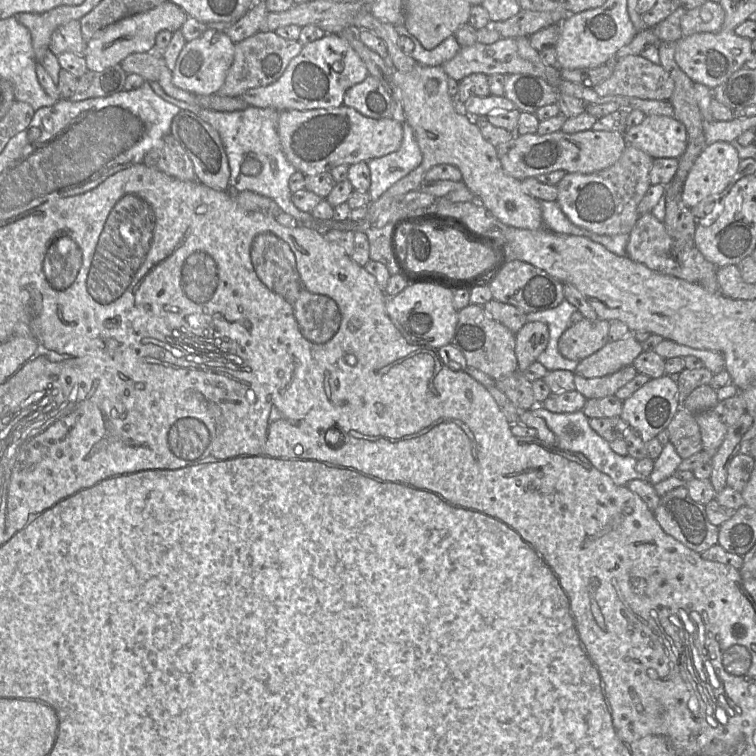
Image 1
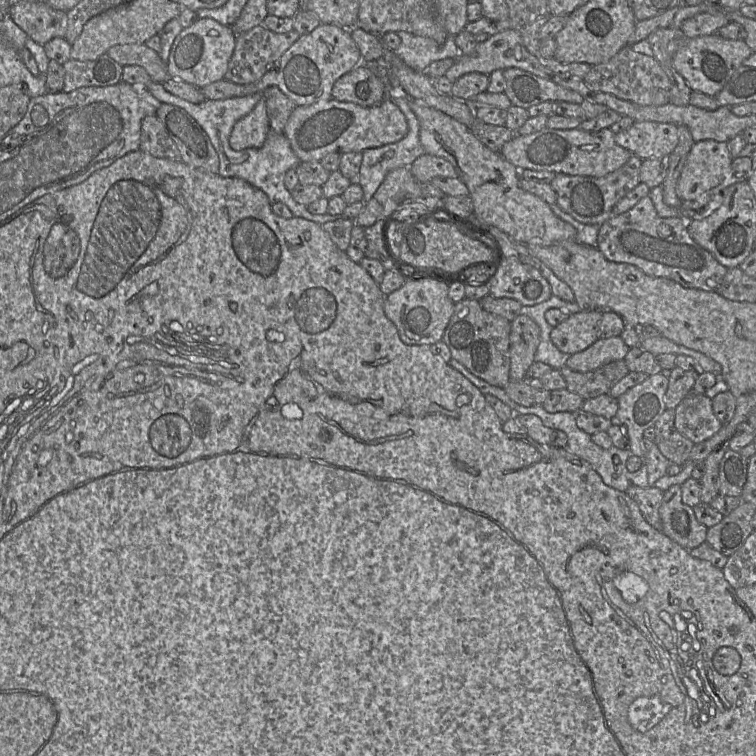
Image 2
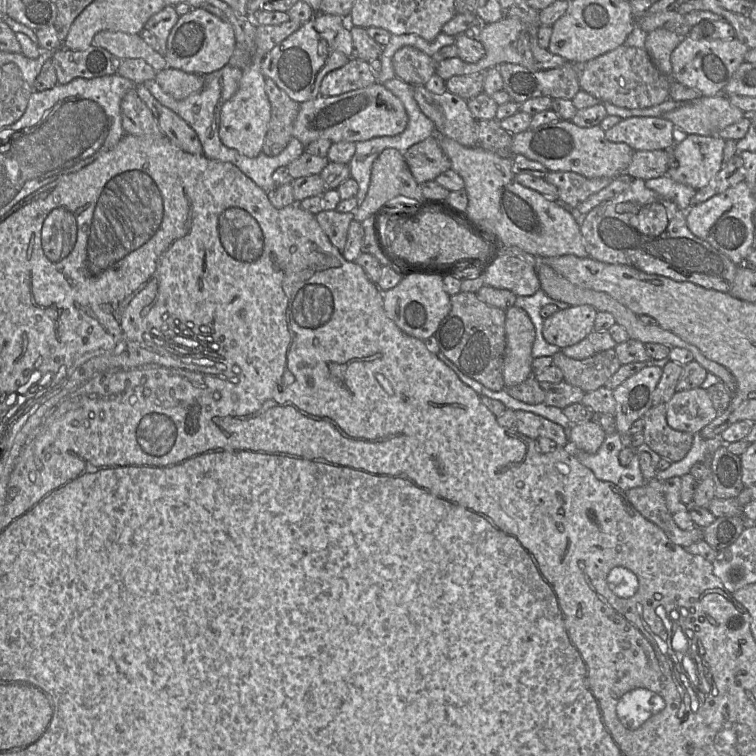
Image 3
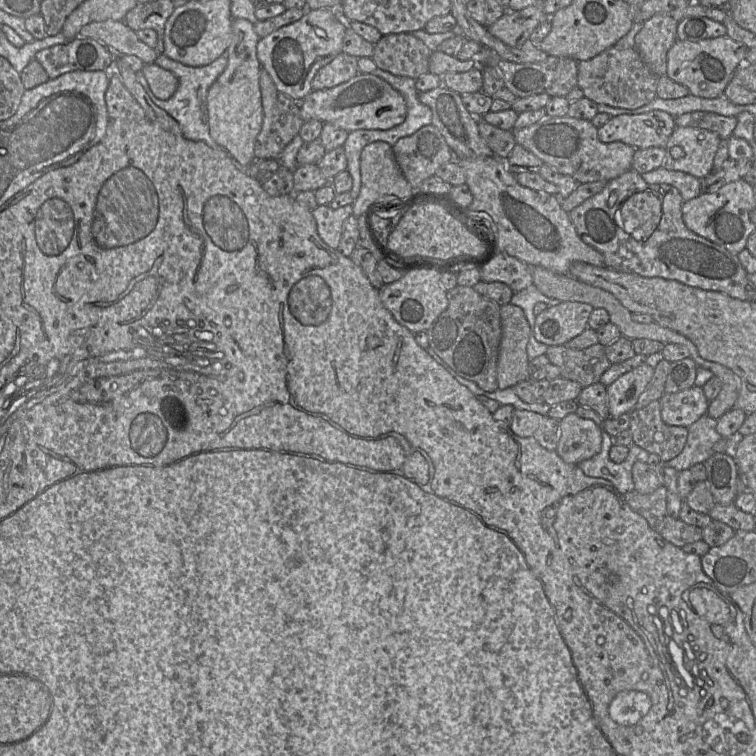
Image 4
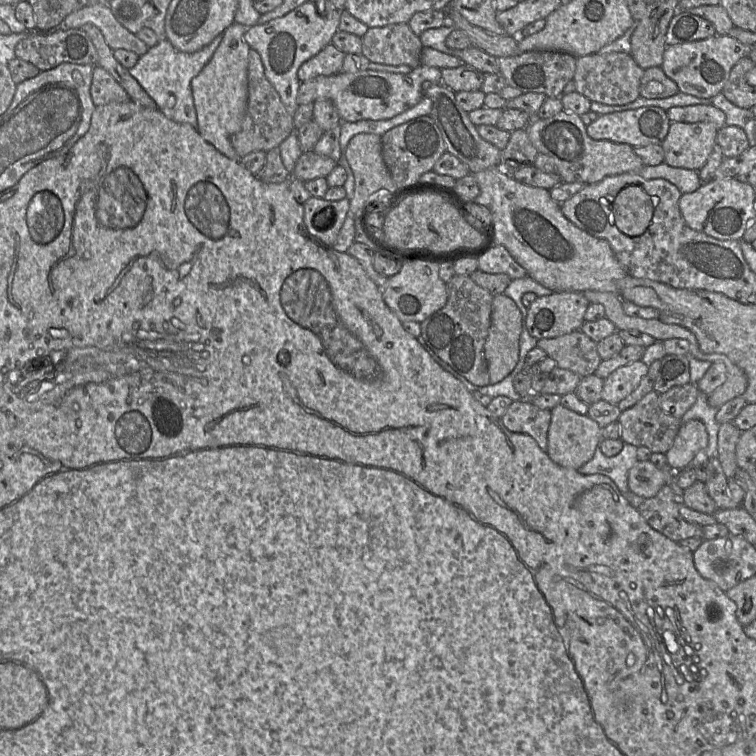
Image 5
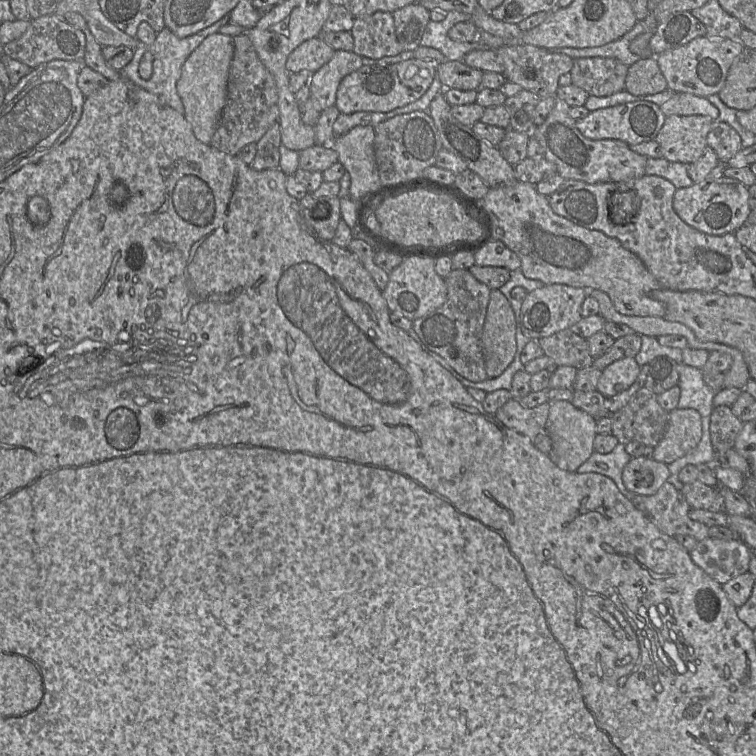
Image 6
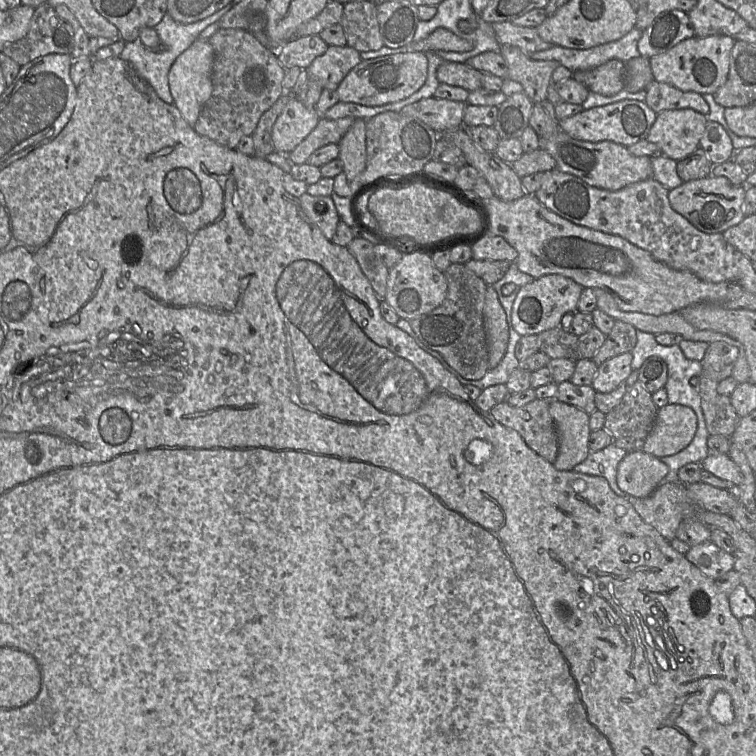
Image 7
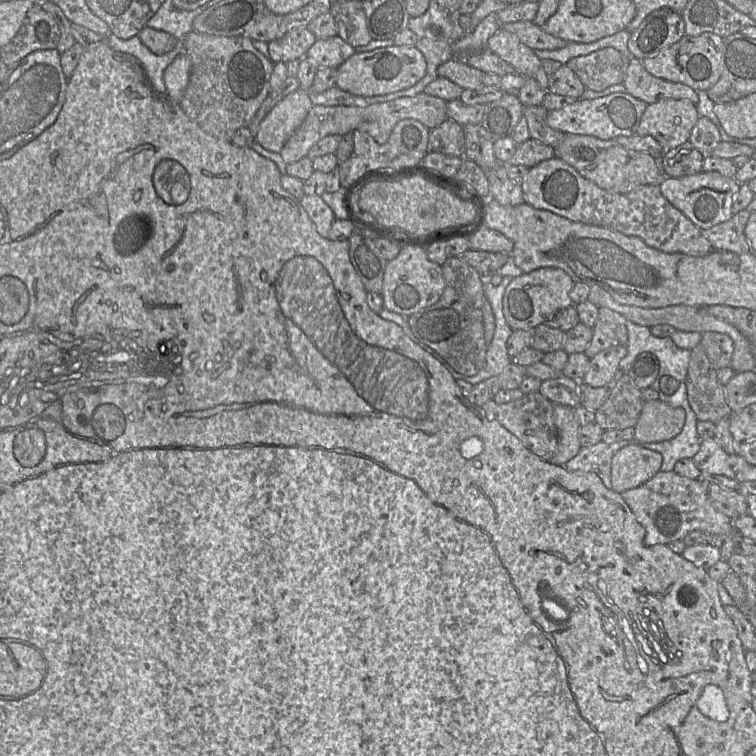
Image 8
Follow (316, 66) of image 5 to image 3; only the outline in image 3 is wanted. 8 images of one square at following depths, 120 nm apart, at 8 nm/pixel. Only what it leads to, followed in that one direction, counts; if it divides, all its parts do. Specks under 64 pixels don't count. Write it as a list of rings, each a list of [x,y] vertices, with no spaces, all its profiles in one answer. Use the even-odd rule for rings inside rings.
[[[351,58],[344,66],[329,72],[320,85],[320,95],[340,94],[367,87],[378,82],[368,62]]]

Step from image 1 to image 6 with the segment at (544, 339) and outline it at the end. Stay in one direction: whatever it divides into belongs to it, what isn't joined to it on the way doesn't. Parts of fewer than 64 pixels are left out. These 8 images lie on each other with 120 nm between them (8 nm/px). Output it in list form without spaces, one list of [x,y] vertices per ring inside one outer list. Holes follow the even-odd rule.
[[[491,290],[482,330],[482,351],[488,378],[500,376],[513,362],[516,350],[513,308],[500,290]]]

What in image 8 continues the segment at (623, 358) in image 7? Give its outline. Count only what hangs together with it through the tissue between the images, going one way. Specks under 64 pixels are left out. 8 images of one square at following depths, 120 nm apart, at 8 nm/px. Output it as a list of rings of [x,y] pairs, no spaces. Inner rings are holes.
[[[614,346],[599,352],[590,359],[589,368],[580,382],[591,387],[605,386],[614,379],[626,354],[626,346]]]

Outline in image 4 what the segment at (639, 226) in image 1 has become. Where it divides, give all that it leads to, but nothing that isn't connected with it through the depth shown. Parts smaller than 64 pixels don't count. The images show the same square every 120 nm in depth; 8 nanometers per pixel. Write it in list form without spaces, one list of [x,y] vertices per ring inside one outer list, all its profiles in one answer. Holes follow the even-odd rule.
[[[629,169],[609,181],[601,192],[571,210],[569,217],[579,237],[603,255],[608,268],[643,277],[674,280],[694,288],[722,292],[742,301],[754,300],[754,288],[738,255],[689,230],[682,219],[683,202],[675,187],[668,184],[648,184],[641,174]],[[645,190],[653,192],[660,199],[662,217],[653,235],[639,242],[622,228],[619,207],[631,195]],[[613,192],[618,198],[614,206],[610,207],[608,199]]]

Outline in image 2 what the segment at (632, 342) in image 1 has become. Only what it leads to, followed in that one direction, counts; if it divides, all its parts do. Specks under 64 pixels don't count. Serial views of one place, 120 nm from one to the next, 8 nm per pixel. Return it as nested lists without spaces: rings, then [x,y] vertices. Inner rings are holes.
[[[620,336],[599,338],[587,349],[570,355],[566,366],[577,372],[593,371],[610,362],[624,360],[629,350]]]

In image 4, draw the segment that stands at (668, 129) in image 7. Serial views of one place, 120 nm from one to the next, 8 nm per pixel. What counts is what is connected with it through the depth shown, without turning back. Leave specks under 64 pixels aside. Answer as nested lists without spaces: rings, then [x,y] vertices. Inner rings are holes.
[[[676,127],[665,146],[666,157],[662,167],[704,179],[712,171],[720,141],[721,137],[716,132]]]

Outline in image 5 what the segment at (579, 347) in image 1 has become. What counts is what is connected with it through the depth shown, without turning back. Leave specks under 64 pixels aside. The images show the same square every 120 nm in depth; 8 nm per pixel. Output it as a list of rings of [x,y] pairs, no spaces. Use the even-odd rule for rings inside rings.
[[[557,291],[537,298],[527,307],[526,327],[536,339],[556,338],[580,330],[585,322],[585,312],[590,302],[581,292]]]

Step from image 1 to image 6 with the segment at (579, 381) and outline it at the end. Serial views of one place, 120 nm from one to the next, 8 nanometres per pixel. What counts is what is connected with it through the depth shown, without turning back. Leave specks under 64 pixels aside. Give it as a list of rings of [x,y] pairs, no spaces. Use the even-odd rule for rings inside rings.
[[[570,329],[539,338],[537,342],[544,354],[550,357],[555,364],[572,366],[577,370],[593,364],[594,358],[590,353],[587,339]]]

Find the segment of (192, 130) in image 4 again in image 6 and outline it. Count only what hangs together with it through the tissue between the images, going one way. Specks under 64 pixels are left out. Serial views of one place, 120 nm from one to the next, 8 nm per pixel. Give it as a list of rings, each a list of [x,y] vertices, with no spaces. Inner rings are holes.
[[[230,14],[225,15],[211,26],[208,26],[201,31],[185,38],[179,38],[165,26],[162,31],[157,33],[156,40],[153,44],[146,45],[144,43],[139,43],[134,49],[132,60],[119,72],[123,78],[131,81],[135,85],[147,90],[148,92],[155,94],[161,101],[165,100],[165,104],[184,115],[185,108],[177,92],[177,82],[181,77],[182,67],[189,55],[207,36],[218,33],[219,28],[227,23],[230,23]],[[147,51],[150,51],[154,56],[153,74],[150,79],[145,80],[139,74],[139,64]]]

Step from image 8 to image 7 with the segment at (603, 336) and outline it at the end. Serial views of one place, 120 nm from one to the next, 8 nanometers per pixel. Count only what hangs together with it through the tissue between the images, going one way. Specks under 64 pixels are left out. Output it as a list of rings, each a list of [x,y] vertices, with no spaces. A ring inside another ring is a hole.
[[[615,320],[611,332],[606,336],[604,344],[592,357],[596,365],[604,361],[627,352],[632,352],[636,343],[637,329],[629,323]]]

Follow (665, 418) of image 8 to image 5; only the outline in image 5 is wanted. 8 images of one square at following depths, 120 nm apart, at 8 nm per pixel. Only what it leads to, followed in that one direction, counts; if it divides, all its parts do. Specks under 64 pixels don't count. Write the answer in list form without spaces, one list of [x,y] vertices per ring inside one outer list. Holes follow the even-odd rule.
[[[702,421],[682,423],[672,447],[665,454],[668,465],[674,472],[682,471],[707,445],[708,433]]]

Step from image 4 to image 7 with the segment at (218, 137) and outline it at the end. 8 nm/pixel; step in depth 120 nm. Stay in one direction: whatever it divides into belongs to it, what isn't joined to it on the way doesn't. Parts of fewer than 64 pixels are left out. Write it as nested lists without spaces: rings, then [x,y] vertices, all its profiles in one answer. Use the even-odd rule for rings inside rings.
[[[197,39],[172,64],[168,79],[174,105],[192,127],[197,122],[200,112],[210,98],[213,90],[211,75],[214,64],[214,49],[207,39]]]

